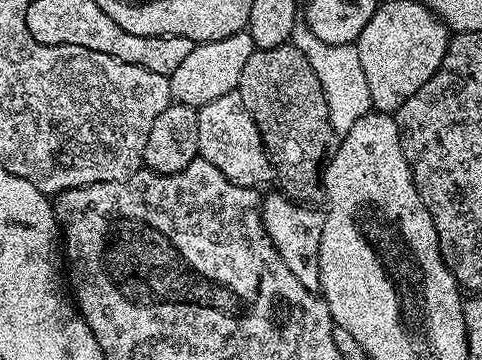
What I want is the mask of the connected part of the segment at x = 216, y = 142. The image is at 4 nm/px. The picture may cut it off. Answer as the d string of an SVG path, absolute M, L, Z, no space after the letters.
M239 90L226 93L226 97L218 97L210 101L210 105L198 108L198 149L199 158L210 161L218 173L239 187L256 189L261 186L259 183L271 184L275 180L276 170L258 133L258 125L254 125L254 117L250 117L250 112L246 110Z

